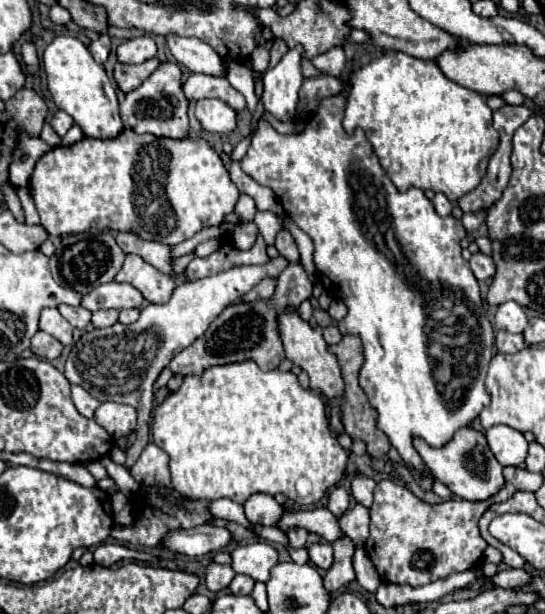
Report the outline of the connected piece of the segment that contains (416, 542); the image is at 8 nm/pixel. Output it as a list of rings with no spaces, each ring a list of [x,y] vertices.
[[[383,479],[375,487],[375,501],[371,507],[371,535],[365,543],[365,551],[371,557],[379,577],[387,583],[421,587],[443,579],[451,573],[473,569],[487,547],[481,537],[477,521],[495,503],[503,503],[513,497],[516,488],[512,483],[487,501],[465,501],[449,499],[445,503],[429,505],[415,497],[403,485]]]

